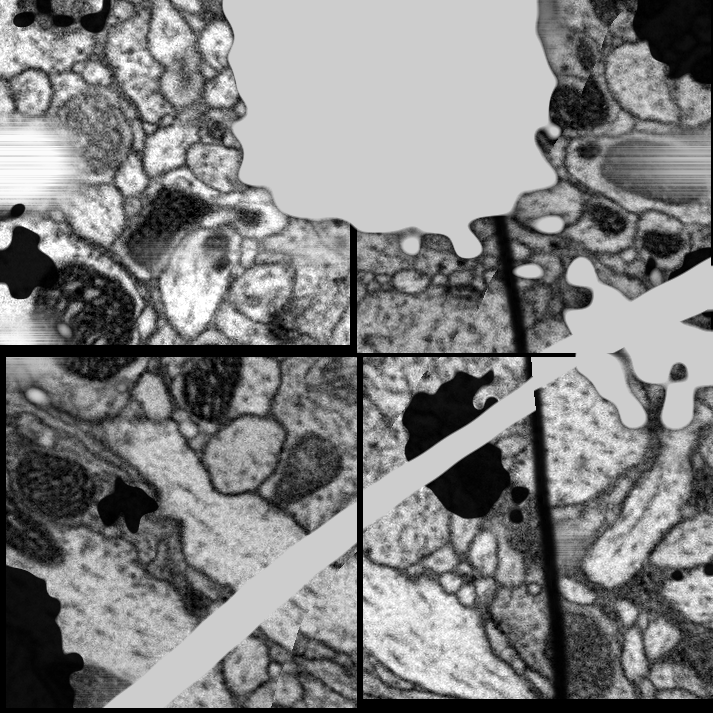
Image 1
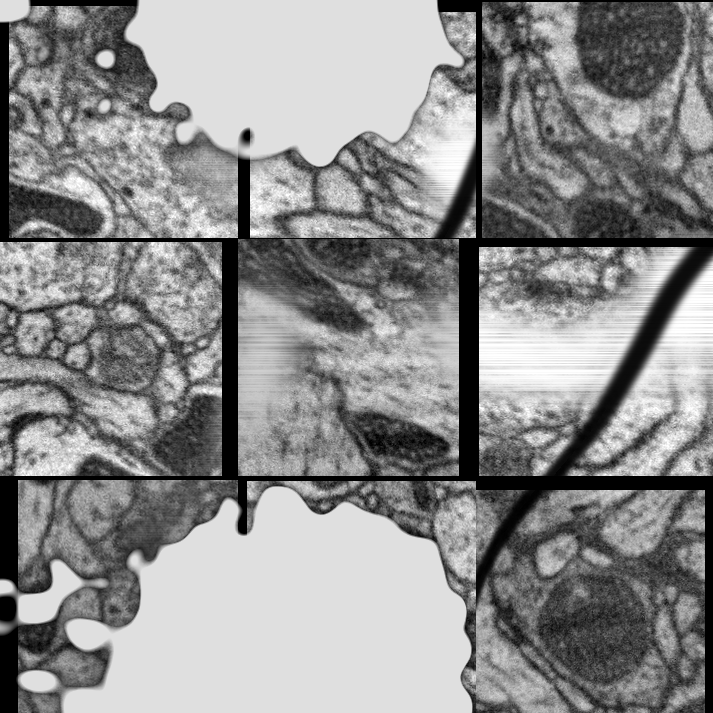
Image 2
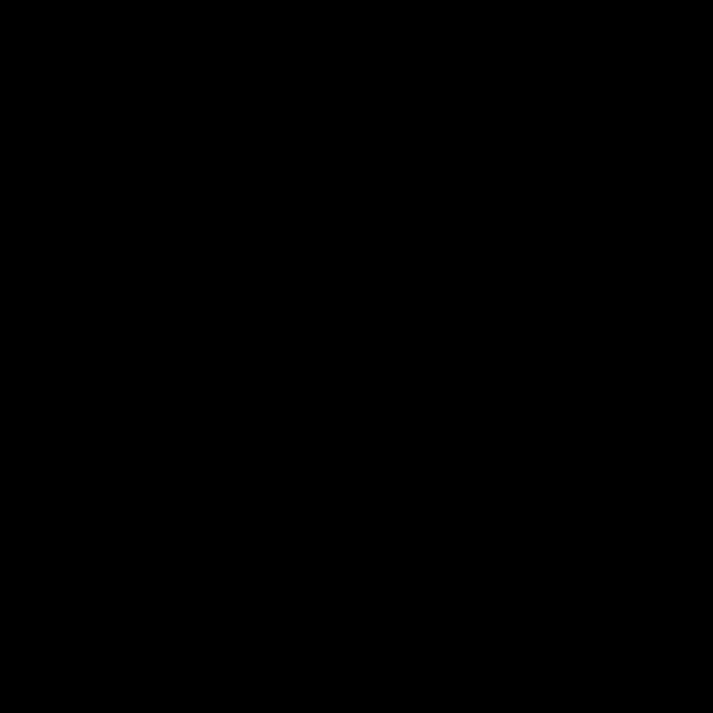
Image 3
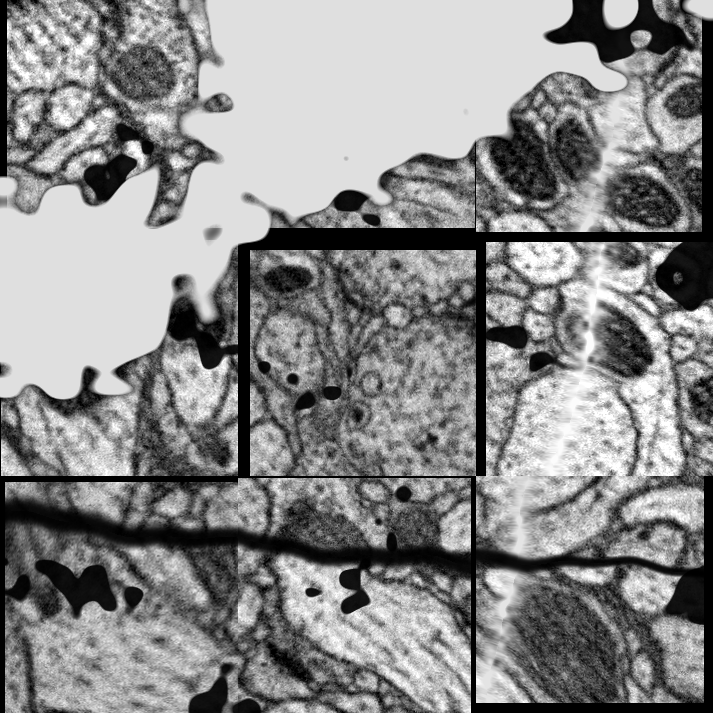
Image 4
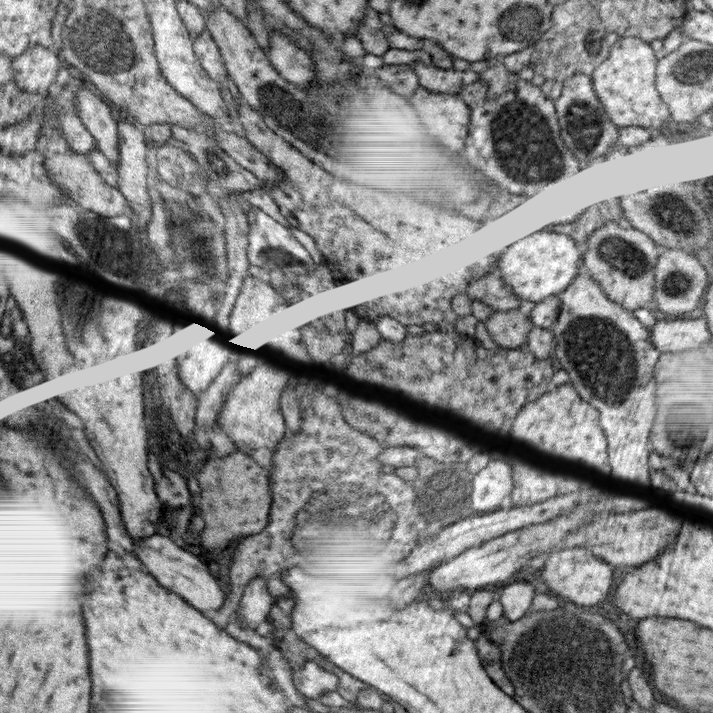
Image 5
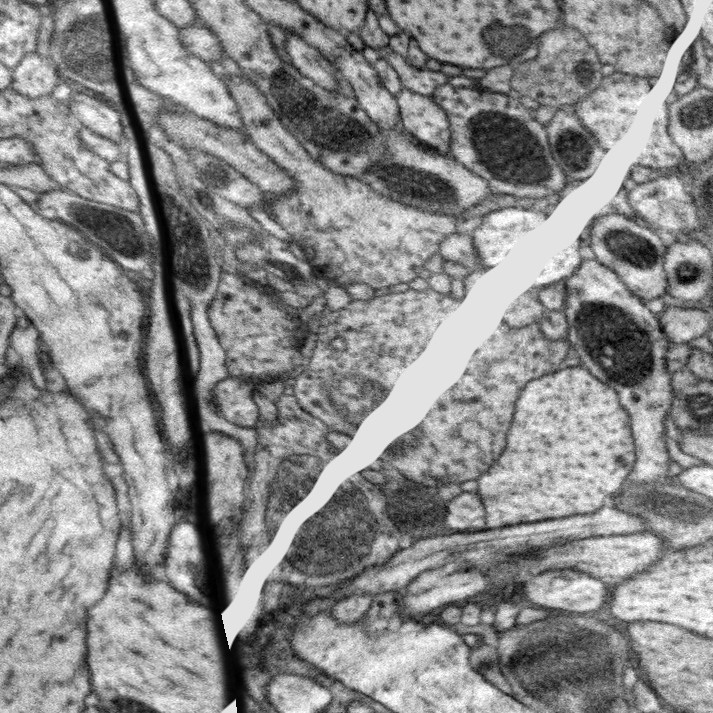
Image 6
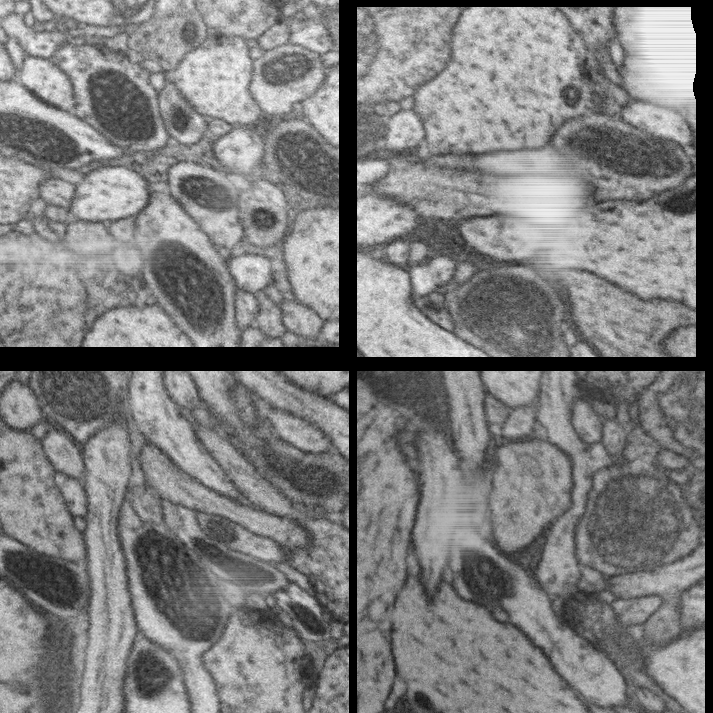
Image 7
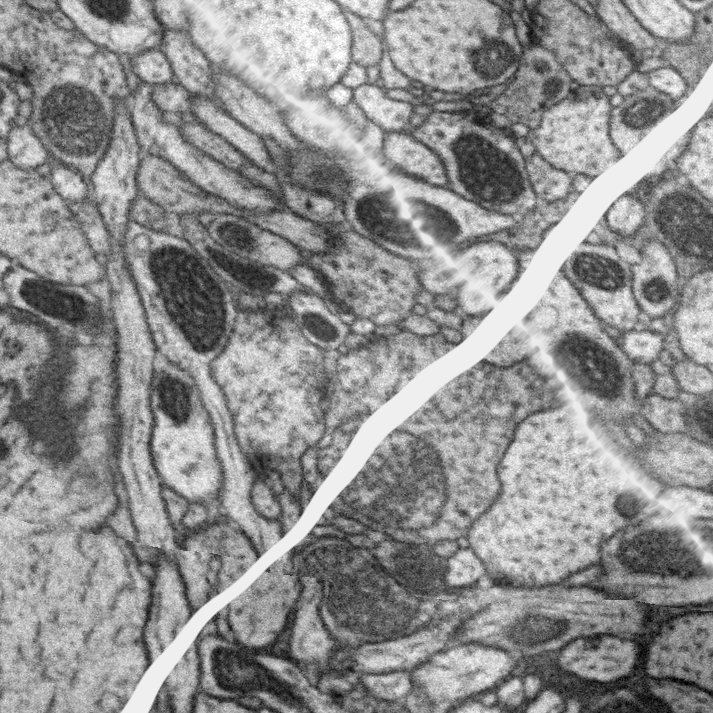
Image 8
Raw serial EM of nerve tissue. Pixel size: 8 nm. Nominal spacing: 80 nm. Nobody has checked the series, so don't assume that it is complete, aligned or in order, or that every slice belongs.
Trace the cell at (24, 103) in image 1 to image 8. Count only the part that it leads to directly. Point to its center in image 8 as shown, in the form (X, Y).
(23, 148)

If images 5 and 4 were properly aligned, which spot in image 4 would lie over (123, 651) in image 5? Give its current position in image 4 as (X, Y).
(75, 678)

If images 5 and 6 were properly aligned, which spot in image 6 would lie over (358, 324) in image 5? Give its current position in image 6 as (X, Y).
(333, 294)

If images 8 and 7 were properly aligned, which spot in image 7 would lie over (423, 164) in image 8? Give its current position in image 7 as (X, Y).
(55, 92)

